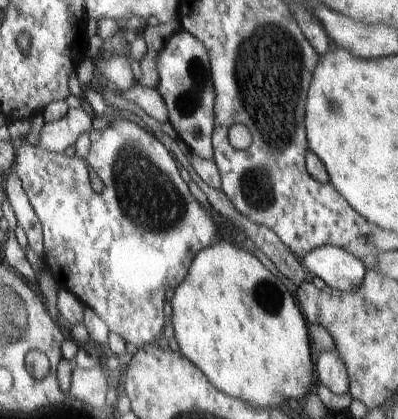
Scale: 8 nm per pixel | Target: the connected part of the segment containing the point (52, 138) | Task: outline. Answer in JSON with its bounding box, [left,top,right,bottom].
[38,108,93,154]

